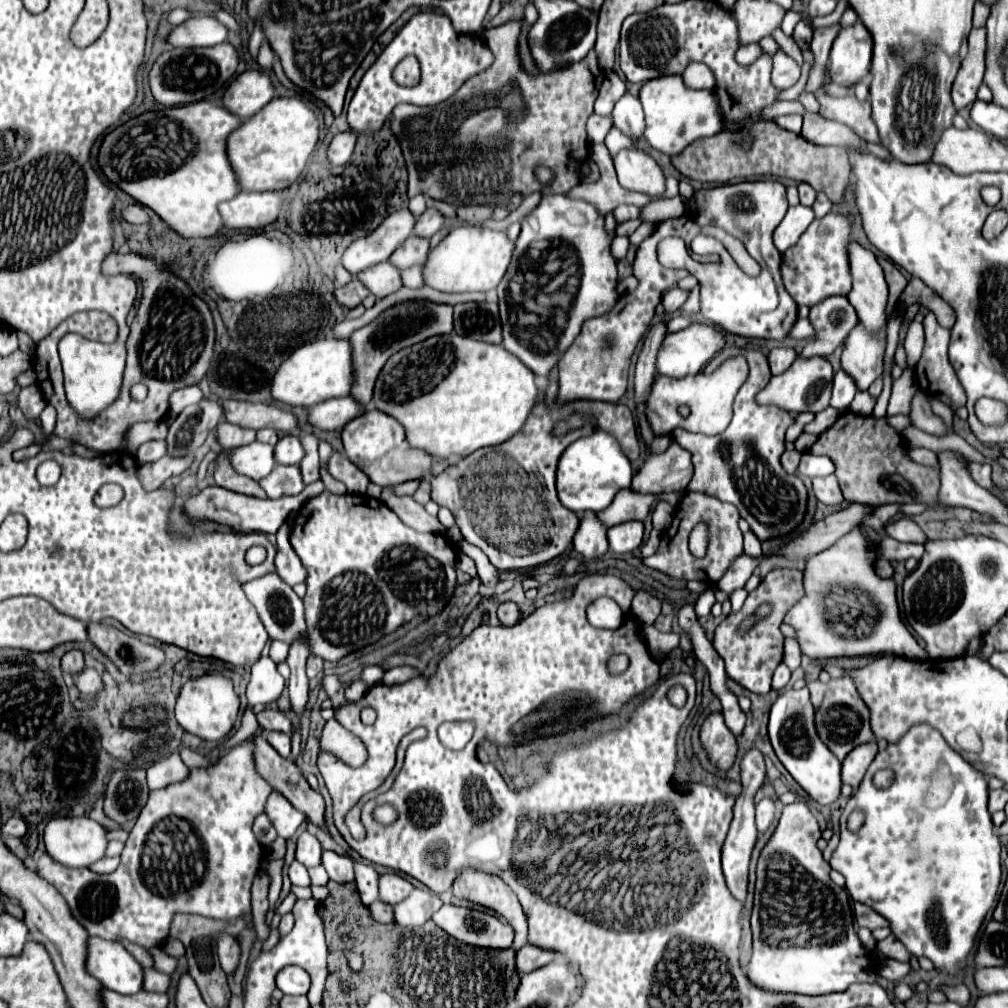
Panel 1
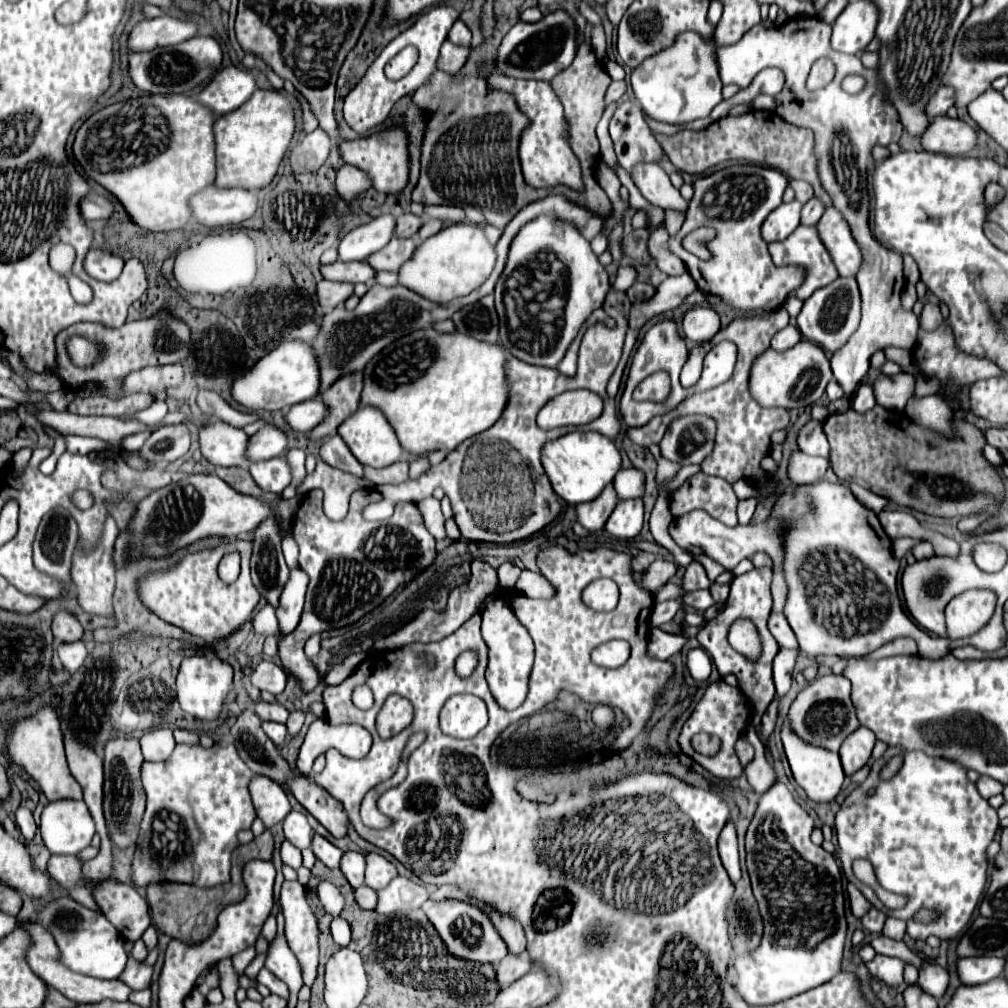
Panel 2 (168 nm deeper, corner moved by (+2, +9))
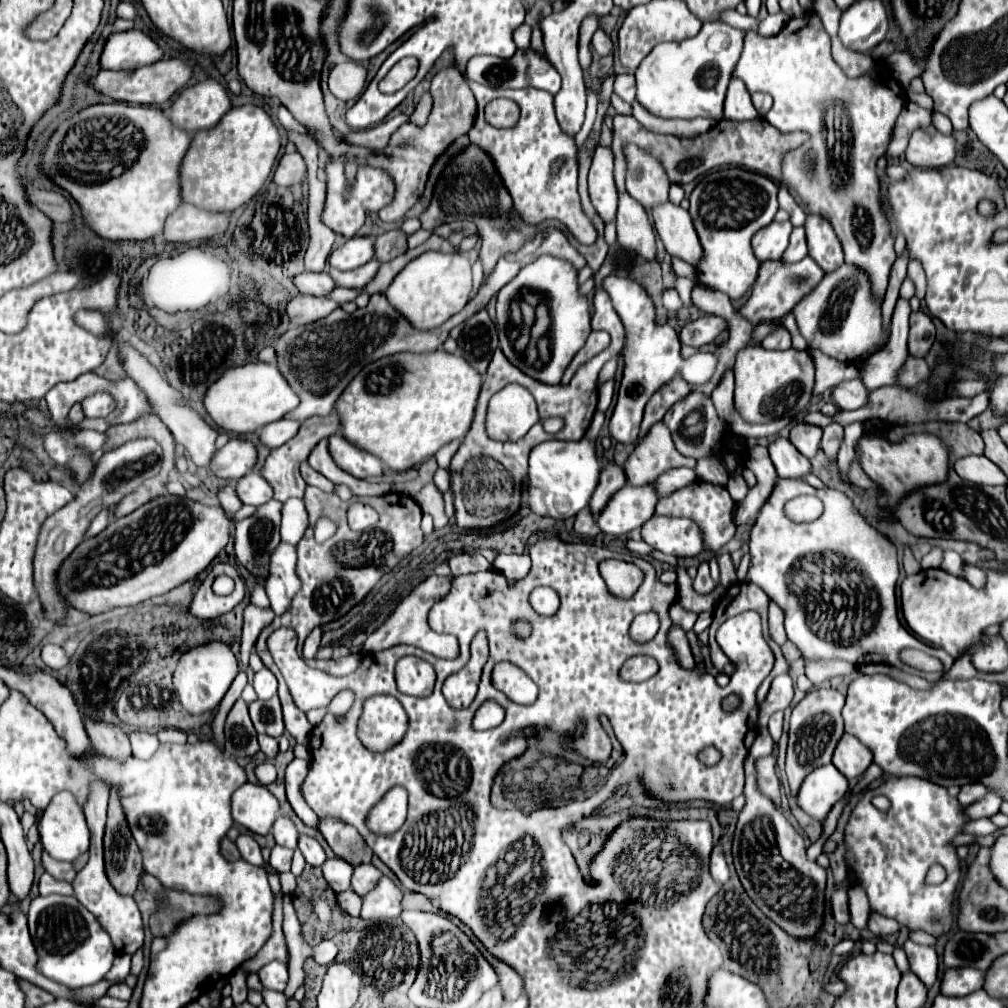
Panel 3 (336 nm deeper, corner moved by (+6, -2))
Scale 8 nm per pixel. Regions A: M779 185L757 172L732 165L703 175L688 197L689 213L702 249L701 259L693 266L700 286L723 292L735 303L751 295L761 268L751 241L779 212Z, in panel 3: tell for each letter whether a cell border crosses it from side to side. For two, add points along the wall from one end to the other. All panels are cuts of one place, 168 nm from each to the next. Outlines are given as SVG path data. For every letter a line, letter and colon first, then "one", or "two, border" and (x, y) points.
A: one

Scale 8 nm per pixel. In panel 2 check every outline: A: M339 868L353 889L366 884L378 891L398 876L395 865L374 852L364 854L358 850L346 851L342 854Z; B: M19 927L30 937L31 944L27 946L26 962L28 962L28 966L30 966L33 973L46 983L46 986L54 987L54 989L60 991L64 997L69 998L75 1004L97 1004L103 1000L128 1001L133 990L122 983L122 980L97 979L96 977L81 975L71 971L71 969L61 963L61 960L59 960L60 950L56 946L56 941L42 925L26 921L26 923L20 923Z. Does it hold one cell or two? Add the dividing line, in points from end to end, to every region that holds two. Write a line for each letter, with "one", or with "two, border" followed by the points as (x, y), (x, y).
A: two, border (365, 854), (364, 869), (365, 883)
B: one

